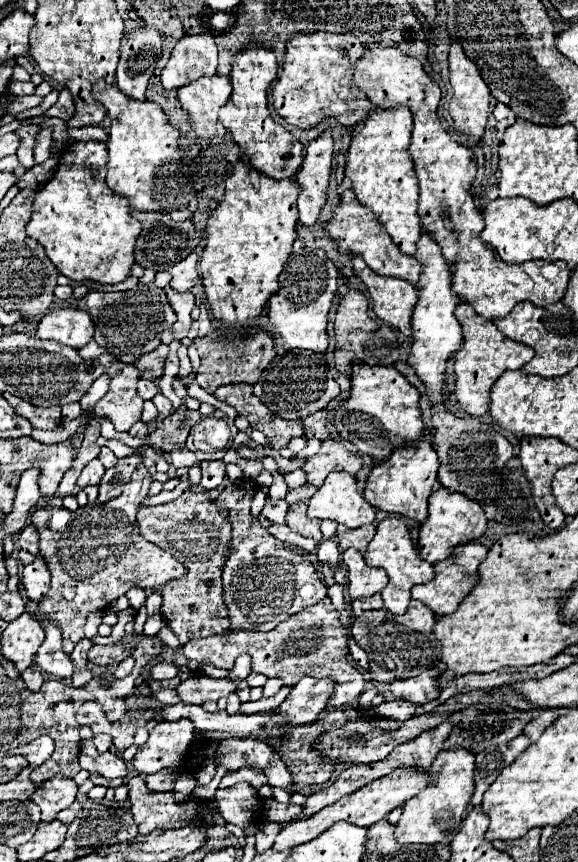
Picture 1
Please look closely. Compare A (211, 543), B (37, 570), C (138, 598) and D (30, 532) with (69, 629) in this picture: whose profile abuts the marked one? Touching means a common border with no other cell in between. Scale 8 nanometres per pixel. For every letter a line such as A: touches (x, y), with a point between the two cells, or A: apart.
A: touches (163, 549)
B: touches (49, 573)
C: touches (134, 586)
D: touches (38, 536)

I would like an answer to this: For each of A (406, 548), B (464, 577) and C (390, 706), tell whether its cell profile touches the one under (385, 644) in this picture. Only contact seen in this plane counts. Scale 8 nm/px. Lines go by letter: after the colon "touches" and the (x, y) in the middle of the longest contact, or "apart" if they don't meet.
A: touches (397, 614)
B: touches (425, 605)
C: apart

